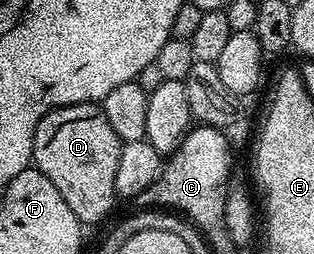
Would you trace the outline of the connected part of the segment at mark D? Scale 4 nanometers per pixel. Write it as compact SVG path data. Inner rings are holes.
M96 103L72 104L55 108L41 119L35 130L31 164L51 178L55 190L63 194L63 202L71 206L71 214L89 226L99 223L112 210L113 200L118 199L115 170L122 143Z

